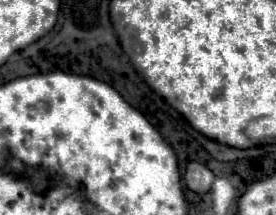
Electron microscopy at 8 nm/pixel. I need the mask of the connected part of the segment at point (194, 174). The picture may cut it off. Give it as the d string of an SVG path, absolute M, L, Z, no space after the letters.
M190 162L186 166L186 174L184 174L184 182L190 190L198 192L198 194L206 194L212 188L214 182L214 174L200 162Z

